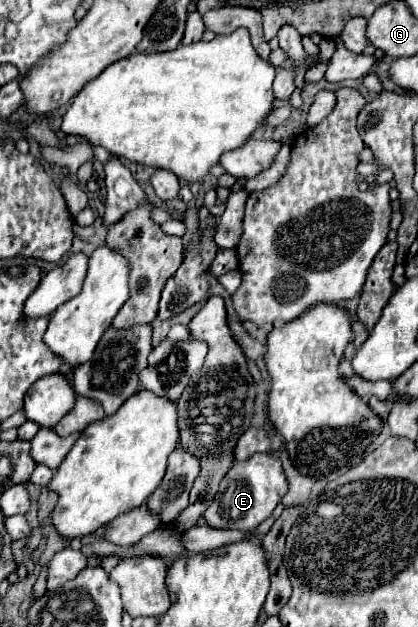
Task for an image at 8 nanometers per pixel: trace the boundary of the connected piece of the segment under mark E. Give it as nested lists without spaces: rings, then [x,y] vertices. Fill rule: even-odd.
[[[267,452],[253,454],[243,462],[235,462],[229,468],[229,472],[221,478],[215,502],[209,504],[203,518],[213,528],[231,528],[231,530],[249,532],[271,516],[271,512],[281,502],[285,492],[287,492],[287,478],[283,474],[279,458]]]

